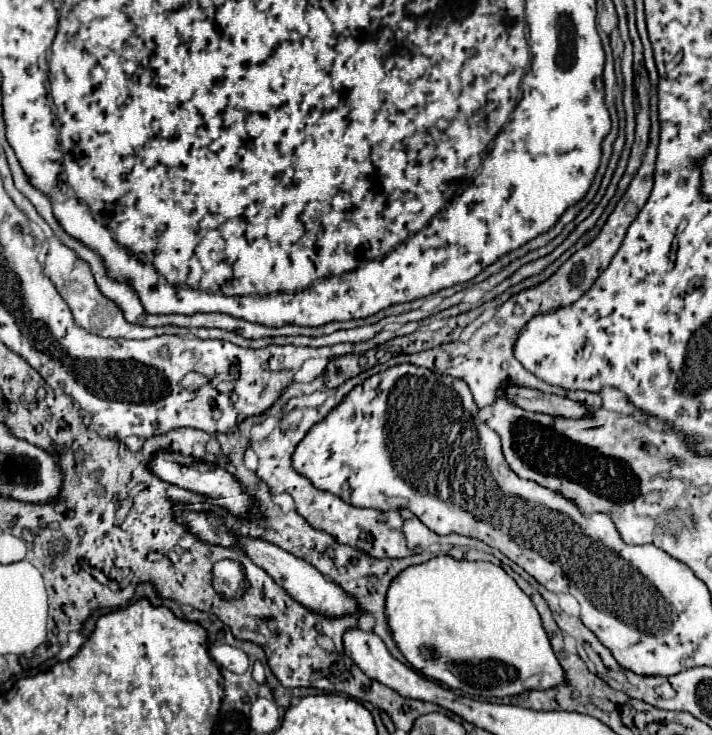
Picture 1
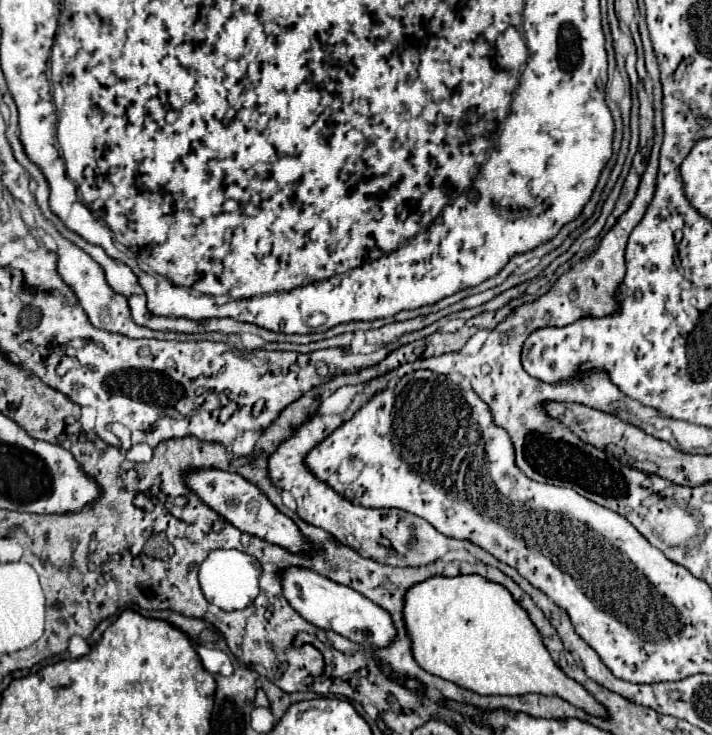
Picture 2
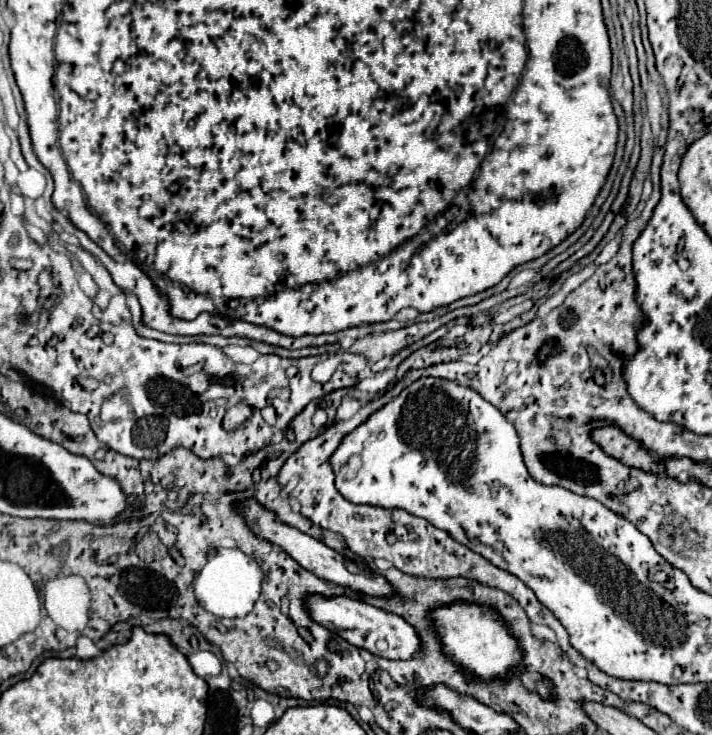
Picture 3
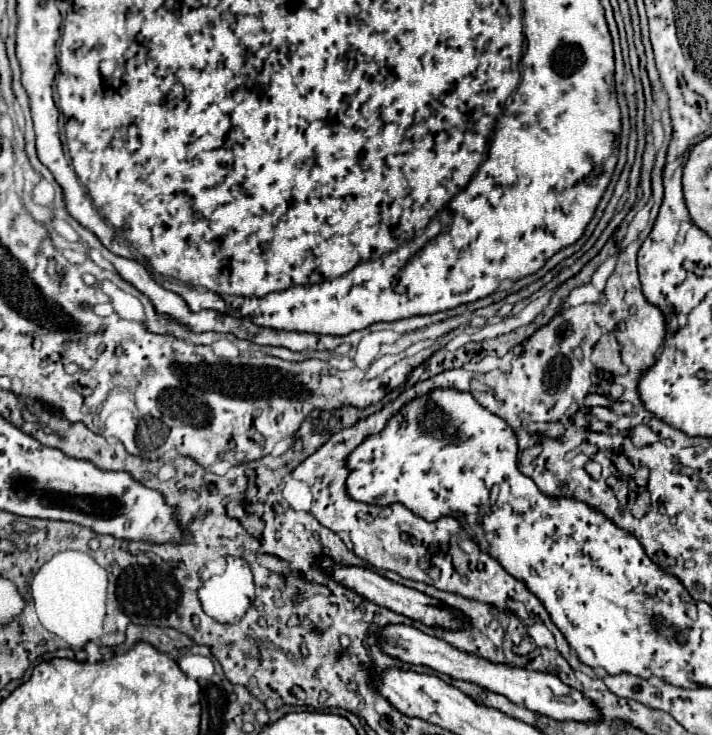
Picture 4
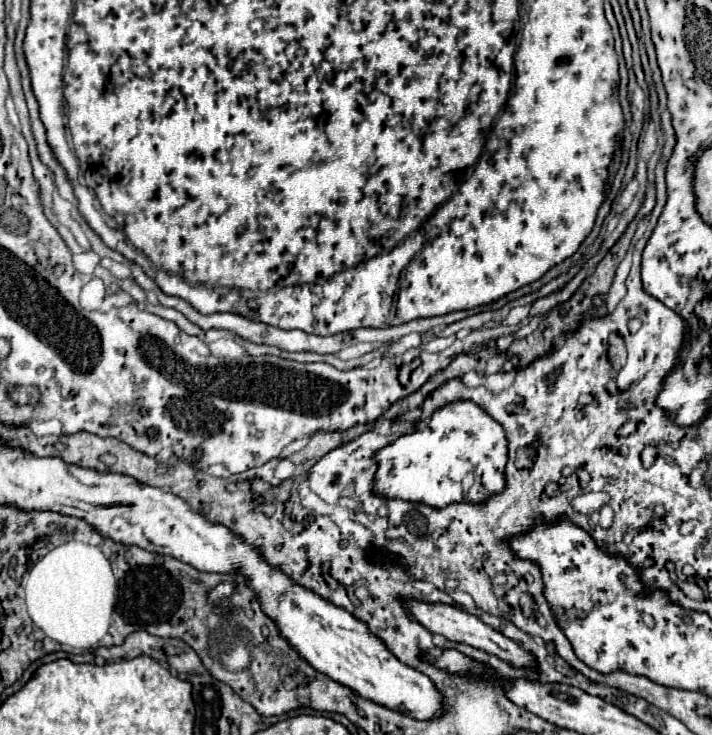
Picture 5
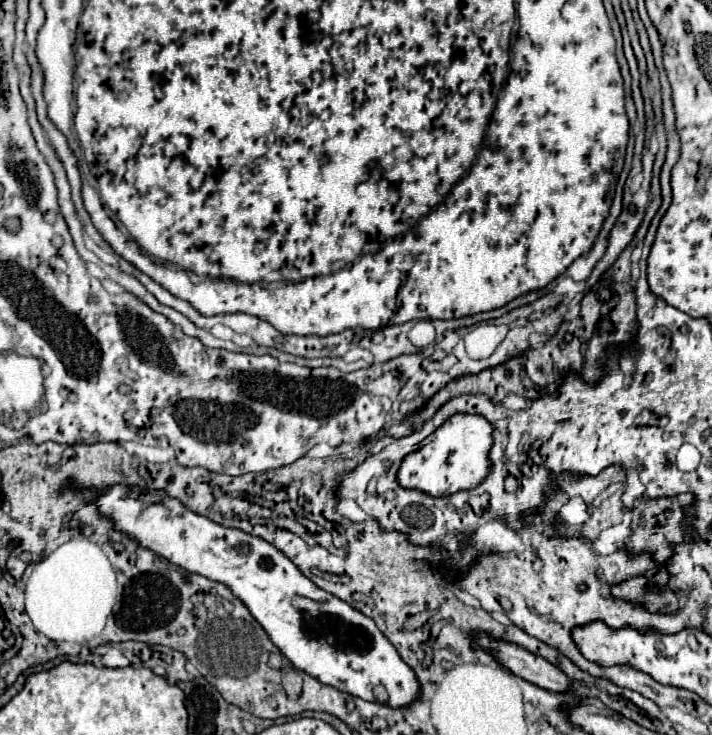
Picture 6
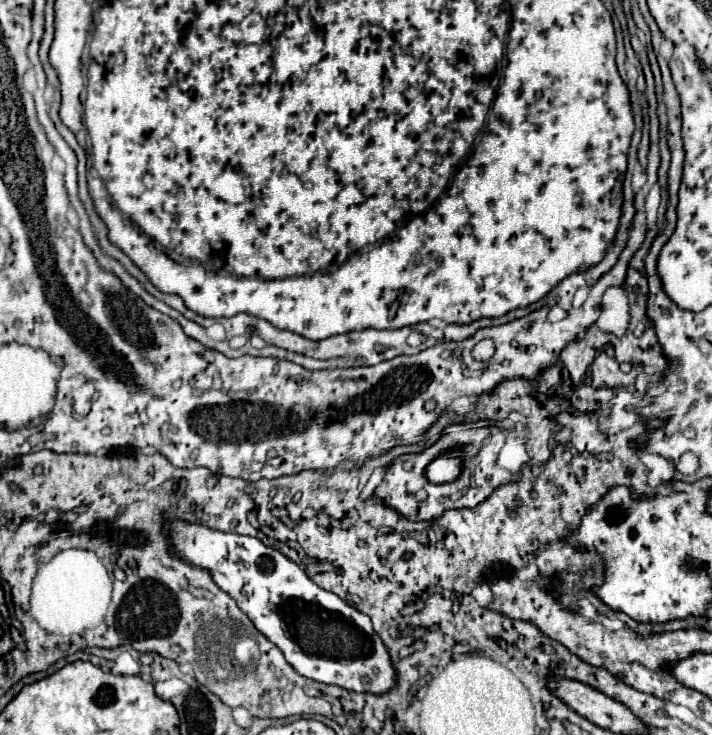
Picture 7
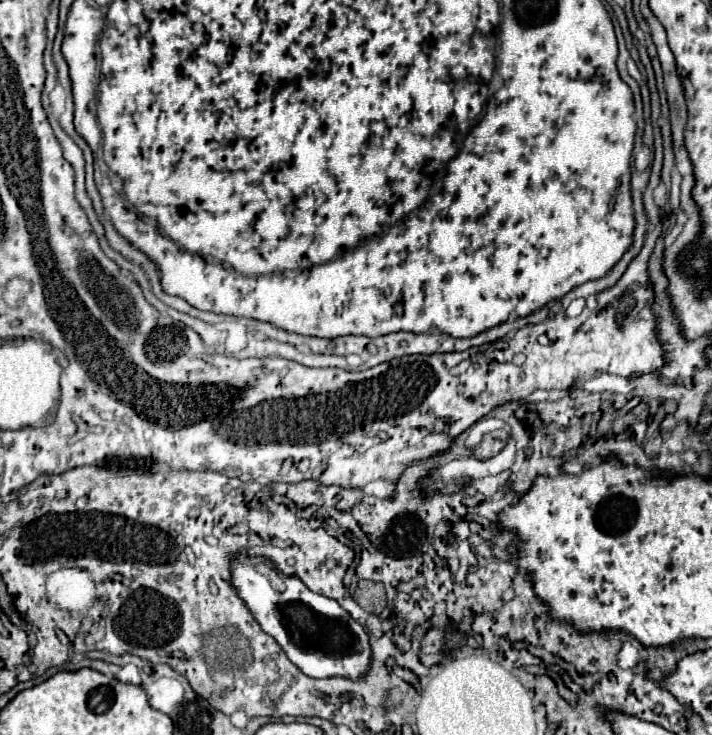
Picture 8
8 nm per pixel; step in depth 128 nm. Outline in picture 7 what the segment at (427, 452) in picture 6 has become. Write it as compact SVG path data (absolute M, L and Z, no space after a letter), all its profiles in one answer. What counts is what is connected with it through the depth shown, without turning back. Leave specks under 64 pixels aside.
M452 452L452 454L440 456L432 464L428 464L428 468L426 468L428 480L432 480L434 484L444 484L444 482L460 476L460 464L462 462L458 456L460 456L460 452Z

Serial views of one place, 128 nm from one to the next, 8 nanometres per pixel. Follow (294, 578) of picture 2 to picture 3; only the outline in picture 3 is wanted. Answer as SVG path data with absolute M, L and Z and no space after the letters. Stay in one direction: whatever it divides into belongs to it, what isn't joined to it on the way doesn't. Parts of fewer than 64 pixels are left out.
M310 596L308 610L316 622L324 624L328 630L336 632L350 644L364 648L376 656L382 656L388 660L410 660L422 650L422 642L420 642L416 630L404 618L384 612L380 608L374 608L362 600L350 600L346 596L336 596L332 600L324 600L324 596Z

